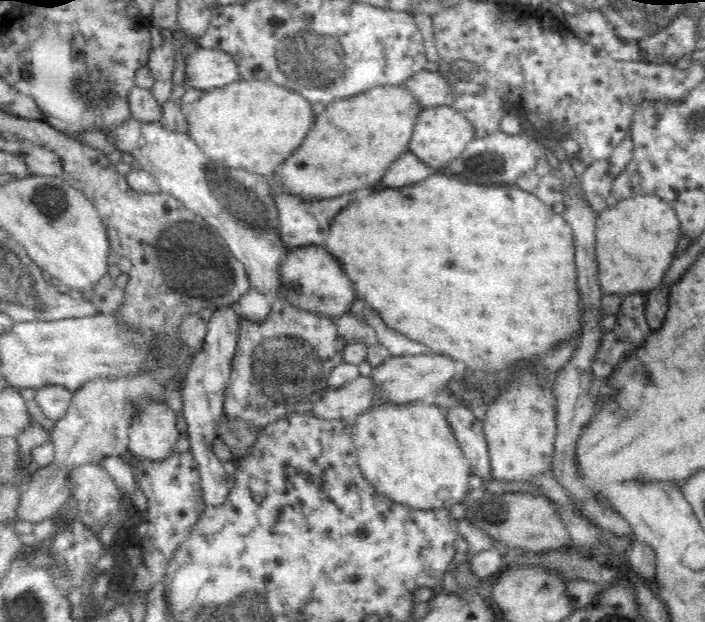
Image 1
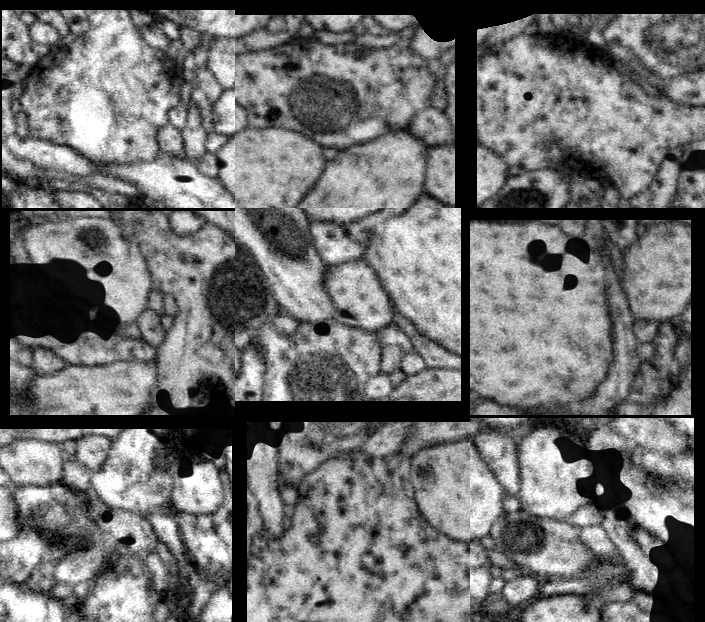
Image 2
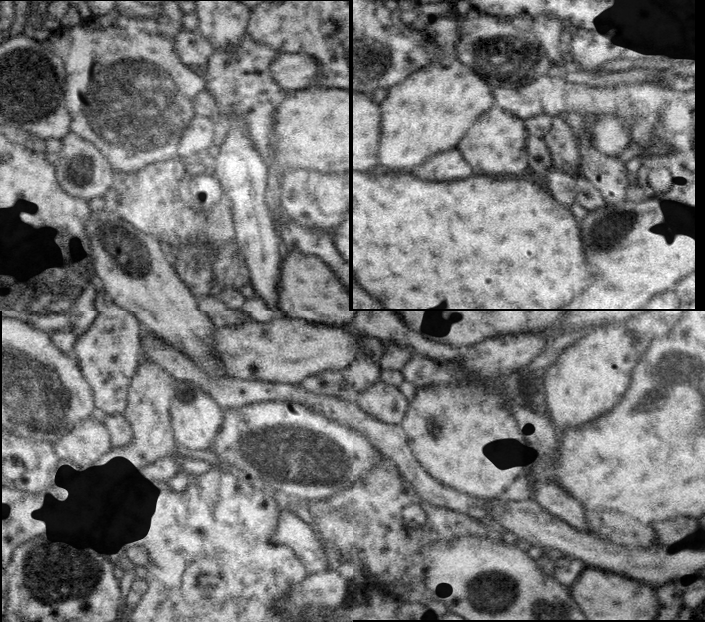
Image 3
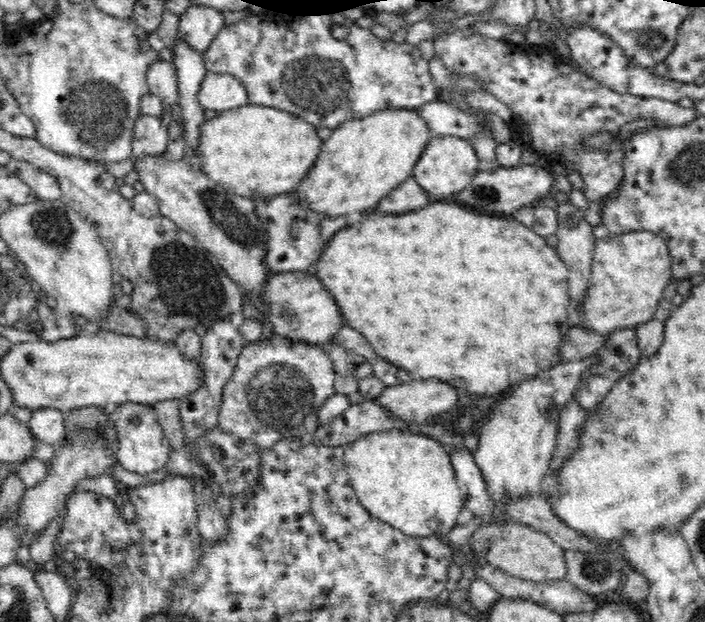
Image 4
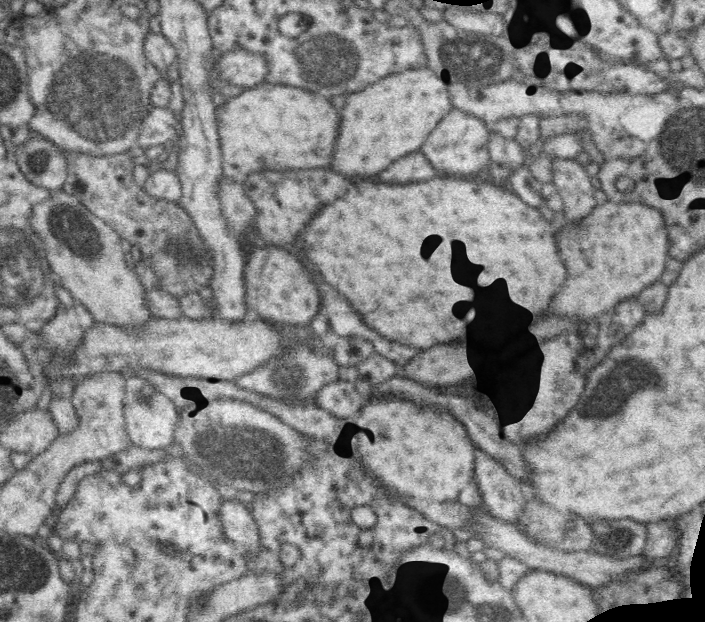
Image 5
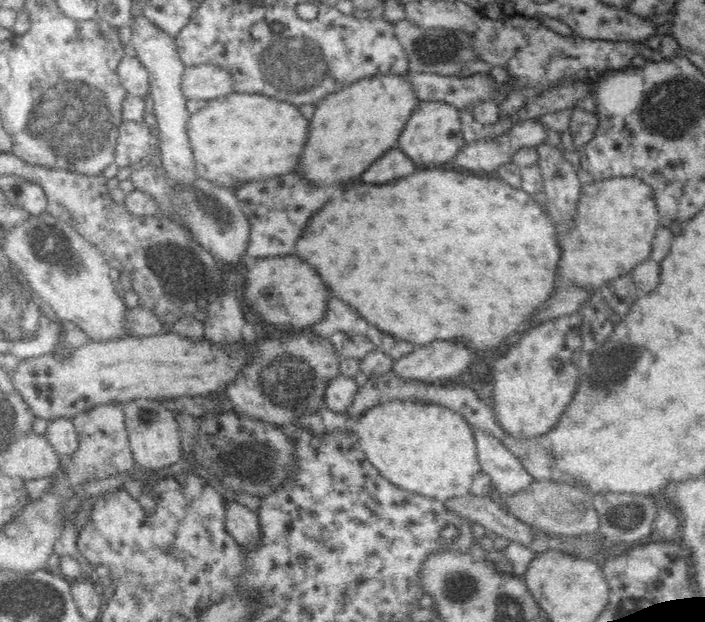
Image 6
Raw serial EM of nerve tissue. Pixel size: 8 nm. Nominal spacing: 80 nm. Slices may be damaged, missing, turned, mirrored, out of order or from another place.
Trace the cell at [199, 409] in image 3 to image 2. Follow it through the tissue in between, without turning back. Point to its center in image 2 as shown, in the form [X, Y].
[199, 490]

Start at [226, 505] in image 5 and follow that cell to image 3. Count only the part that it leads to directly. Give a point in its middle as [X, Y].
[293, 531]

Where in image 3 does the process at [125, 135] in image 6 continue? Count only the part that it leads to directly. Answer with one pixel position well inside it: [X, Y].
[200, 135]

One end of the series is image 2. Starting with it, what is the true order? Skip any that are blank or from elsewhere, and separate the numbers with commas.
2, 1, 4, 6, 5, 3

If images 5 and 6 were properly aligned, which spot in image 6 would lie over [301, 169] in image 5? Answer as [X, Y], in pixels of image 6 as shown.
[283, 176]

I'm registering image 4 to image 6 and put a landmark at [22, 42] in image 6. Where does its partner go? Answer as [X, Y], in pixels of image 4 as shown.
[55, 32]

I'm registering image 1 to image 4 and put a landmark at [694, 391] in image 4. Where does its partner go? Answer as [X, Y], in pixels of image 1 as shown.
[701, 357]

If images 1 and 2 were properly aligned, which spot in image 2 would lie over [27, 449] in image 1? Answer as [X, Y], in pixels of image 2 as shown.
[71, 504]

